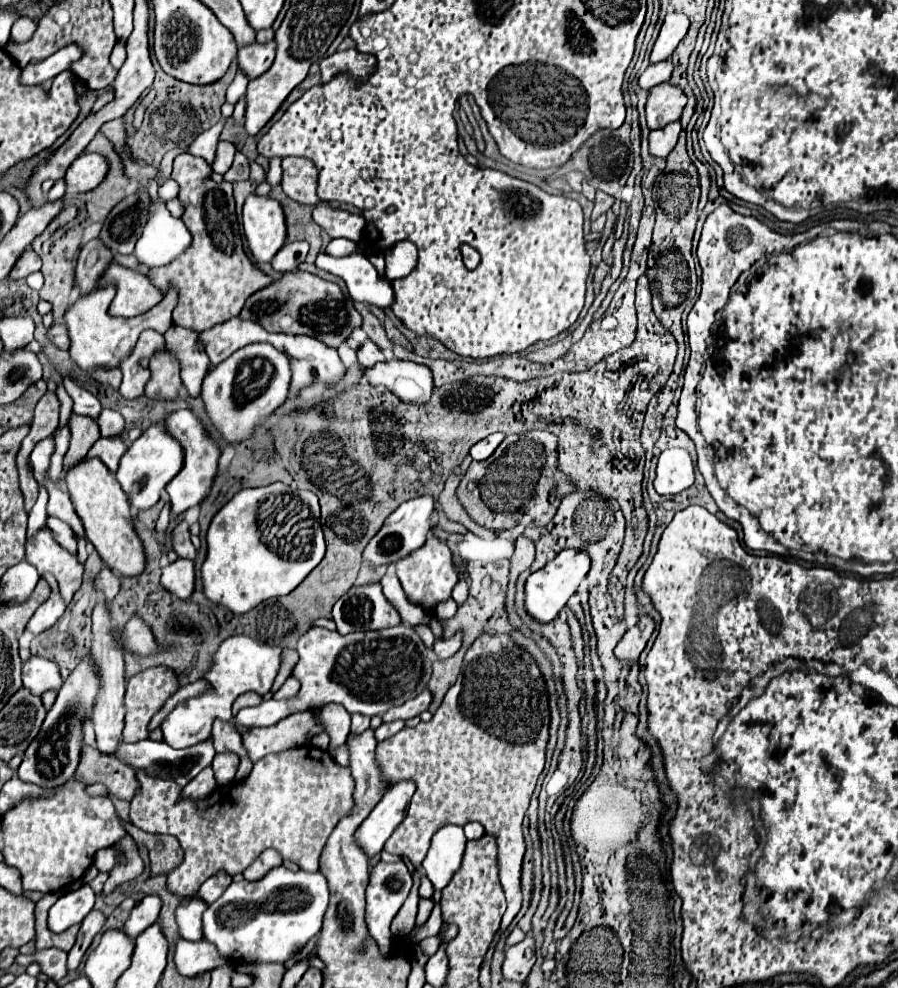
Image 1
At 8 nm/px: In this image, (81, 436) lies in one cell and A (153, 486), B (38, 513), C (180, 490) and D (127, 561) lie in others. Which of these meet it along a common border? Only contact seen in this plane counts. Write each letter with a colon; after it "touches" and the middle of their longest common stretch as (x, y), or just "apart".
A: apart
B: apart
C: apart
D: touches (76, 463)

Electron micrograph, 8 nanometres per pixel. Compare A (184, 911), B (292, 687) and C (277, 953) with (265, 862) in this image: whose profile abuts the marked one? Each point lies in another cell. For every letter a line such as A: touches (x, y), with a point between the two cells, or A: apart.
A: apart
B: apart
C: touches (262, 876)

